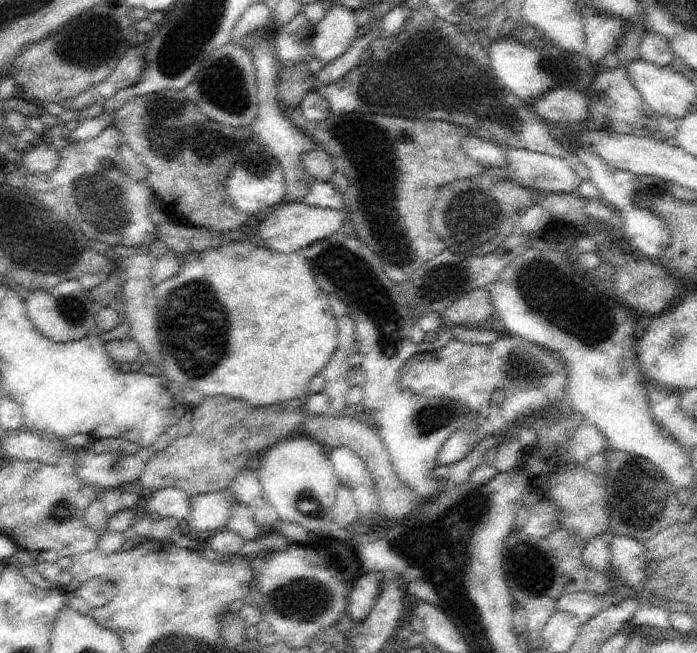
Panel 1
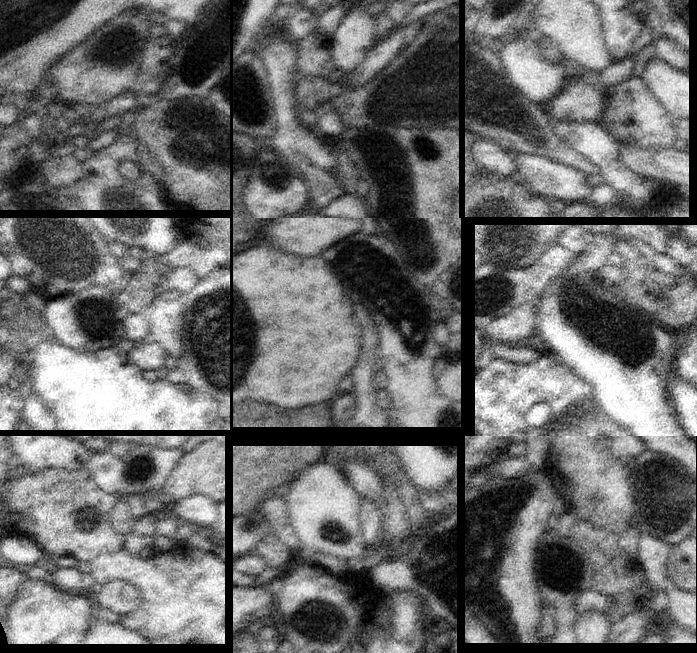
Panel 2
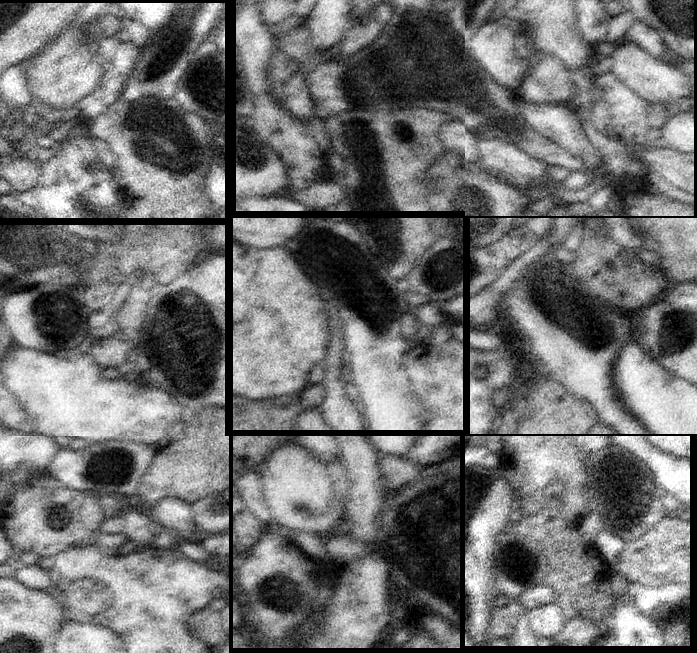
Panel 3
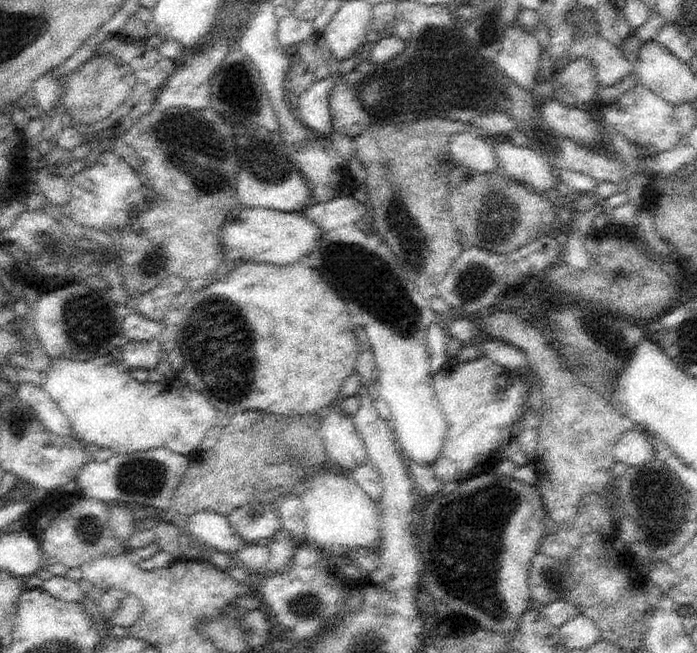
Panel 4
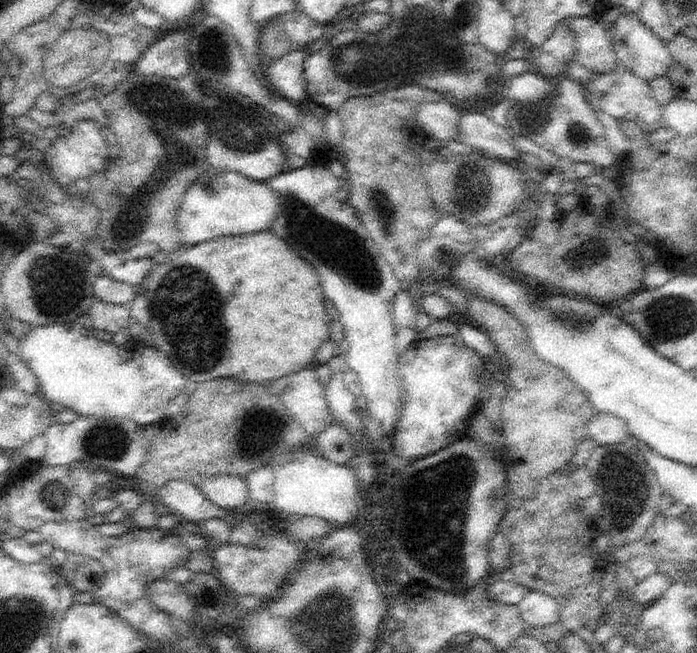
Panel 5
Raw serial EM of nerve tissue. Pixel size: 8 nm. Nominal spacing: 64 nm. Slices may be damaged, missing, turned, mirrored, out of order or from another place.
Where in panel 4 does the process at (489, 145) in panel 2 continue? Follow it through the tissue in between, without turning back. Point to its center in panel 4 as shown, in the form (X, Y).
(477, 152)

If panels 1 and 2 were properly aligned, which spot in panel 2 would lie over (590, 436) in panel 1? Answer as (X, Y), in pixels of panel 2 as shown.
(621, 436)

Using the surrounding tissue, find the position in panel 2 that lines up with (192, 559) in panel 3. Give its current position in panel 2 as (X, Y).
(220, 562)

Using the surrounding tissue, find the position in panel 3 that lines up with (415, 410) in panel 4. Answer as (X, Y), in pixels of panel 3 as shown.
(383, 396)

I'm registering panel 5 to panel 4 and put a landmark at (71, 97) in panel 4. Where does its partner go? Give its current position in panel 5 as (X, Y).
(51, 58)

